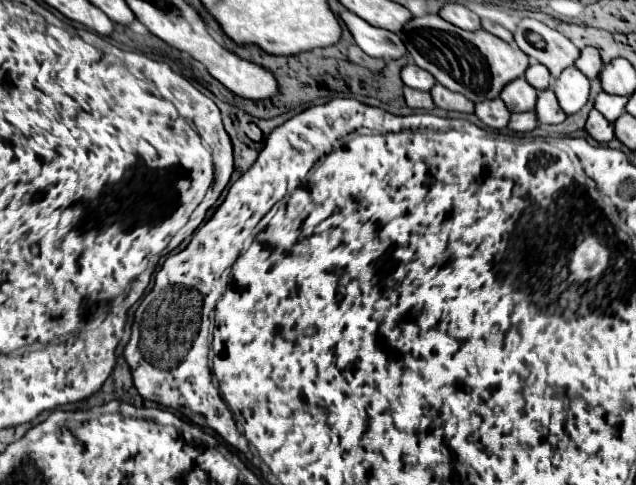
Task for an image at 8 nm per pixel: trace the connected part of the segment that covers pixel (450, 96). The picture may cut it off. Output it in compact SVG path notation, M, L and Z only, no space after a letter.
M435 84L431 88L431 96L437 108L443 110L455 110L455 112L465 112L465 114L473 114L475 104L471 100L467 100L465 96L457 94L457 92L449 92L449 88L445 88L443 84Z

